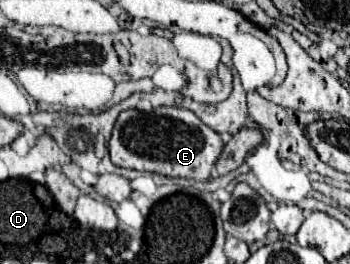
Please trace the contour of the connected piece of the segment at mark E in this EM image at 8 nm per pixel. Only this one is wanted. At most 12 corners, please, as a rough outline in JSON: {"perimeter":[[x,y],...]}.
{"perimeter":[[181,107],[117,117],[117,167],[197,181],[223,141]]}

